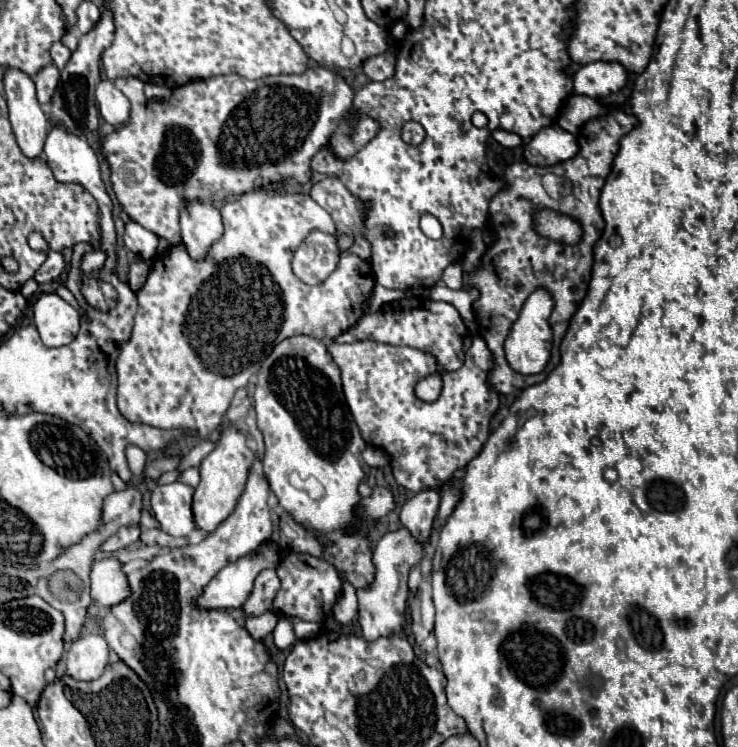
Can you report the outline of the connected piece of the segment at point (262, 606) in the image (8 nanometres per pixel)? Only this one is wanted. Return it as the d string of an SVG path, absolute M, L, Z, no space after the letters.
M263 570L253 584L253 590L249 594L249 598L245 600L245 604L241 606L245 616L261 616L267 610L271 610L273 598L277 594L279 588L279 578L275 574L275 570Z

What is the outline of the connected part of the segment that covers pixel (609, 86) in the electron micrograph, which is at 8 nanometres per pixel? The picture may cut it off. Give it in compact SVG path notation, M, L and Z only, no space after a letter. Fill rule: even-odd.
M591 62L577 70L573 76L575 94L587 94L591 98L605 98L619 92L625 86L627 70L621 64Z

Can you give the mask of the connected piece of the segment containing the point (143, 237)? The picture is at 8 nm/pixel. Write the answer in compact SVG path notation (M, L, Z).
M127 220L123 242L135 254L137 260L151 260L155 256L159 238L153 232L145 230L141 224L137 224L133 220Z

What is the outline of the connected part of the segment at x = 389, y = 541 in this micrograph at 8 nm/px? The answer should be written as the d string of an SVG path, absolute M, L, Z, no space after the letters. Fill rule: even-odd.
M399 528L397 532L385 534L377 546L373 548L373 566L375 576L367 588L357 590L359 600L359 614L357 620L361 624L365 640L377 640L379 636L389 636L395 630L401 630L405 622L405 608L407 608L407 576L411 566L419 564L425 556L423 546L409 534L407 528Z

